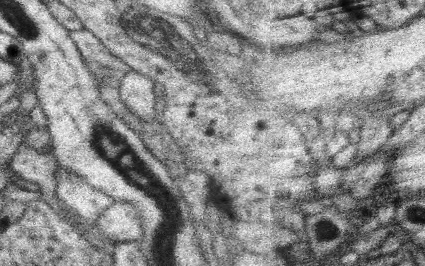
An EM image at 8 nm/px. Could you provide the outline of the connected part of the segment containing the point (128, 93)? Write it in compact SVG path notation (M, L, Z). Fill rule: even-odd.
M125 72L121 76L121 100L125 104L129 104L129 108L133 112L137 112L139 118L149 120L157 118L155 116L155 94L153 94L153 84L147 76L139 74L139 72Z

